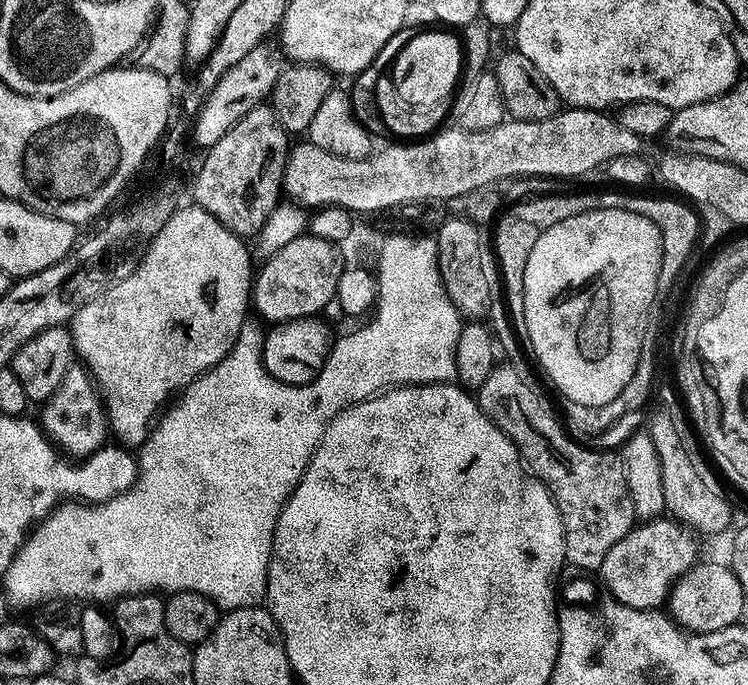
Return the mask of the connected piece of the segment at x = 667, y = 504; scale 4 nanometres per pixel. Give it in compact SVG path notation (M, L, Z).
M672 388L661 390L660 405L653 410L652 421L646 425L646 431L654 442L654 450L660 463L664 507L669 513L672 511L671 515L693 533L705 532L708 536L716 536L719 532L727 530L728 523L732 520L732 508L724 497L725 485L721 477L710 467L702 448L700 453L700 448L692 437L692 428L688 425L689 417L678 399L677 389Z

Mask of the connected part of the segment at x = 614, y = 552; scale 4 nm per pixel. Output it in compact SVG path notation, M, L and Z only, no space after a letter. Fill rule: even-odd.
M652 518L633 527L626 538L622 538L622 542L610 549L610 554L606 554L598 569L599 579L607 595L615 598L616 603L625 604L627 608L659 609L672 595L672 588L677 581L697 563L696 548L691 540L693 537L679 523L671 519L660 519L664 518Z

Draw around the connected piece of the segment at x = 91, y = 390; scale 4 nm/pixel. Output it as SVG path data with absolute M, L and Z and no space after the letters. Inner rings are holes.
M73 362L69 366L62 382L58 382L58 390L54 390L54 394L50 394L50 398L43 401L41 408L44 409L38 415L38 423L44 435L69 457L91 456L97 448L105 447L107 440L104 439L109 439L110 436L108 413L105 412L99 391L83 363Z

